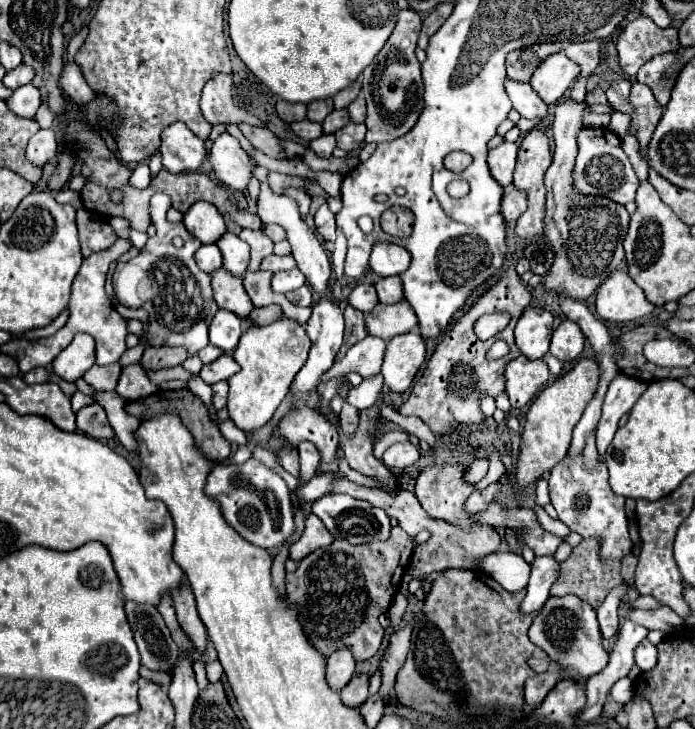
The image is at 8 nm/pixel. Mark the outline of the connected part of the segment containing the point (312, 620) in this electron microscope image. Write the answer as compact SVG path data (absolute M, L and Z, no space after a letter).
M395 526L391 530L389 540L385 542L371 542L353 546L347 544L347 540L335 540L331 546L319 548L305 556L293 574L287 574L287 602L297 610L299 624L311 642L313 648L317 648L325 658L331 656L331 652L337 652L339 648L347 648L355 662L363 662L371 658L383 640L383 628L379 624L379 616L387 612L387 608L393 602L393 596L399 590L401 578L405 574L405 568L411 562L411 554L415 548L415 538L409 536L405 530Z

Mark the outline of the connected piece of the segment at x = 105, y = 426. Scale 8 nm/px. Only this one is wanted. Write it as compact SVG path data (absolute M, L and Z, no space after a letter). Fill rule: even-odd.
M85 406L77 412L77 430L89 434L97 440L115 438L115 432L107 420L107 414L101 406Z

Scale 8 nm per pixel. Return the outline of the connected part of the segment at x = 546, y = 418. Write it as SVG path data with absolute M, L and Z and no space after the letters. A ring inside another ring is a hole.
M581 358L567 374L563 374L561 378L557 378L553 384L549 384L537 398L535 402L531 404L529 412L527 412L527 422L525 422L525 428L521 432L521 448L519 448L519 460L517 460L517 486L519 488L527 488L529 484L537 484L537 480L545 474L545 472L551 472L551 468L555 464L559 464L567 450L569 450L569 444L571 444L571 430L575 428L575 424L579 422L587 402L593 398L595 390L597 390L597 382L599 382L599 366L597 366L597 360L595 358Z

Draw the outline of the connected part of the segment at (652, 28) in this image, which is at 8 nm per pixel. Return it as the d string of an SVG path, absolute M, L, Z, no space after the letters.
M639 16L629 22L622 30L616 44L619 63L629 76L635 76L637 70L657 54L677 52L677 26L659 28L649 16Z

